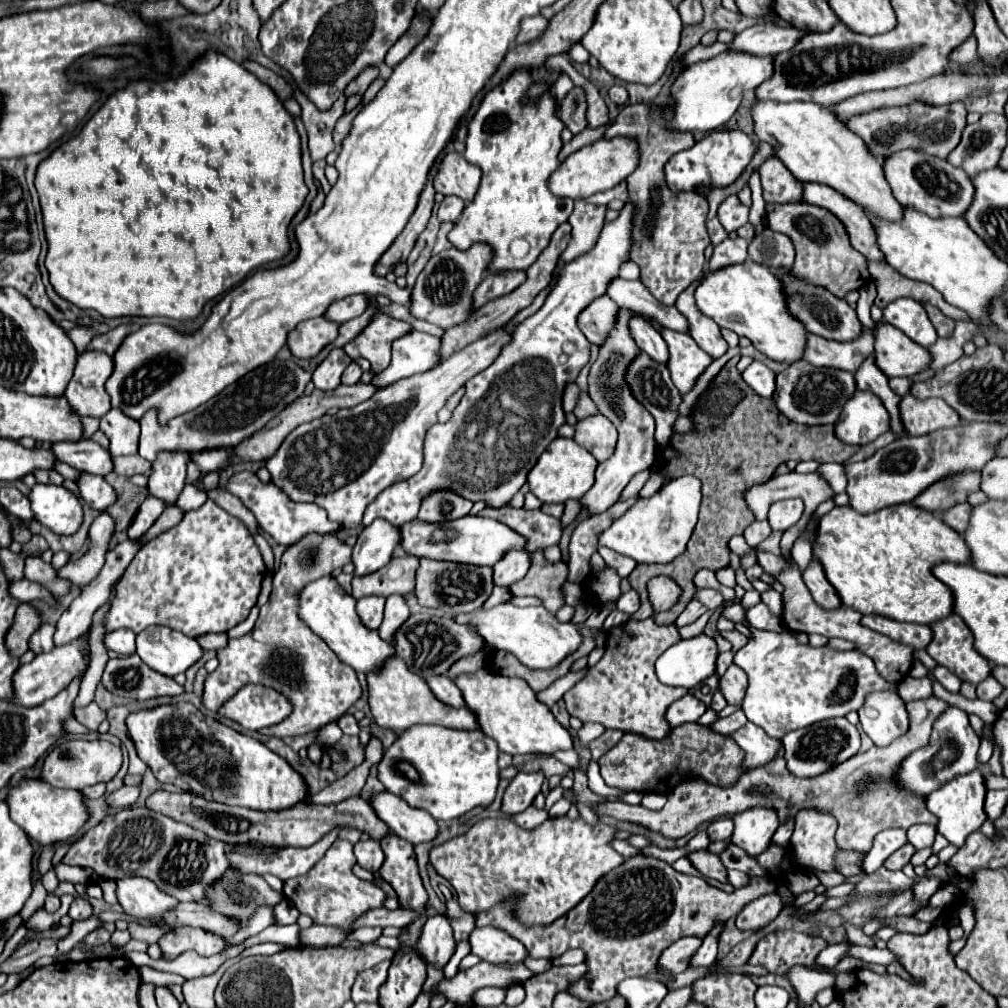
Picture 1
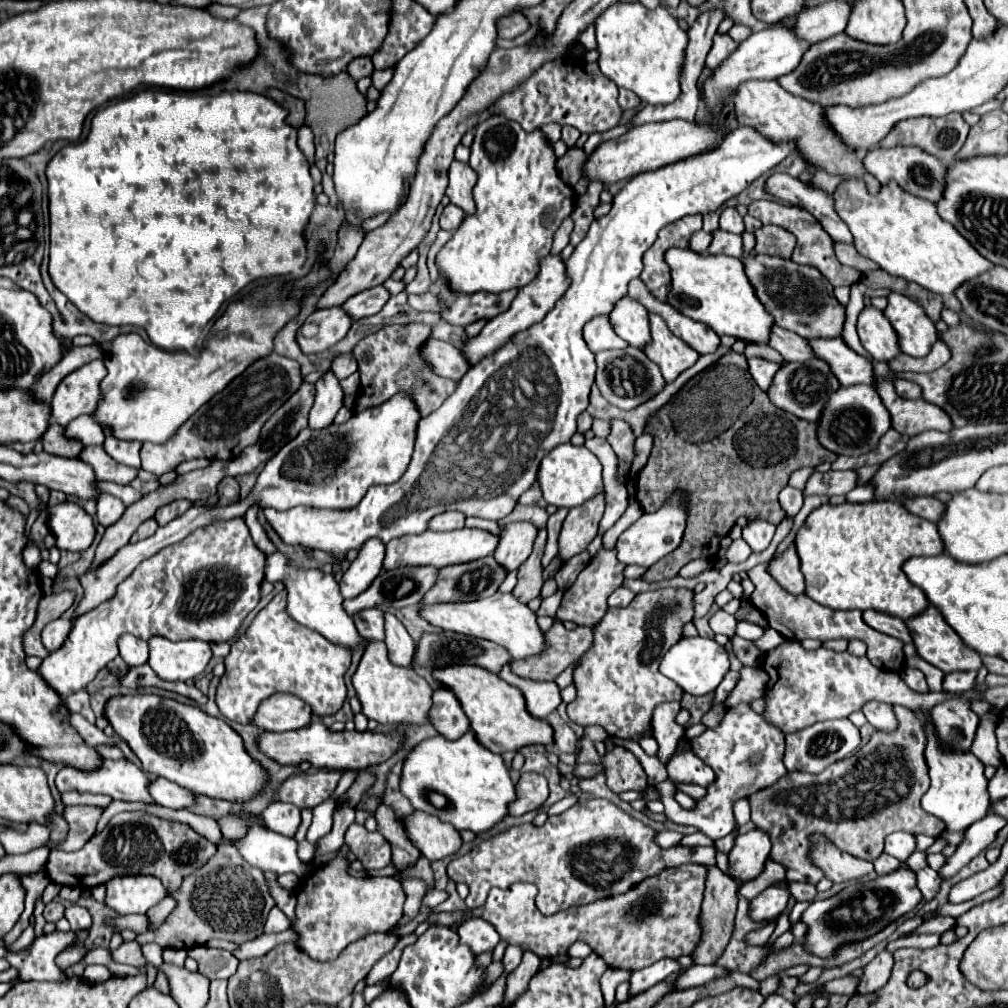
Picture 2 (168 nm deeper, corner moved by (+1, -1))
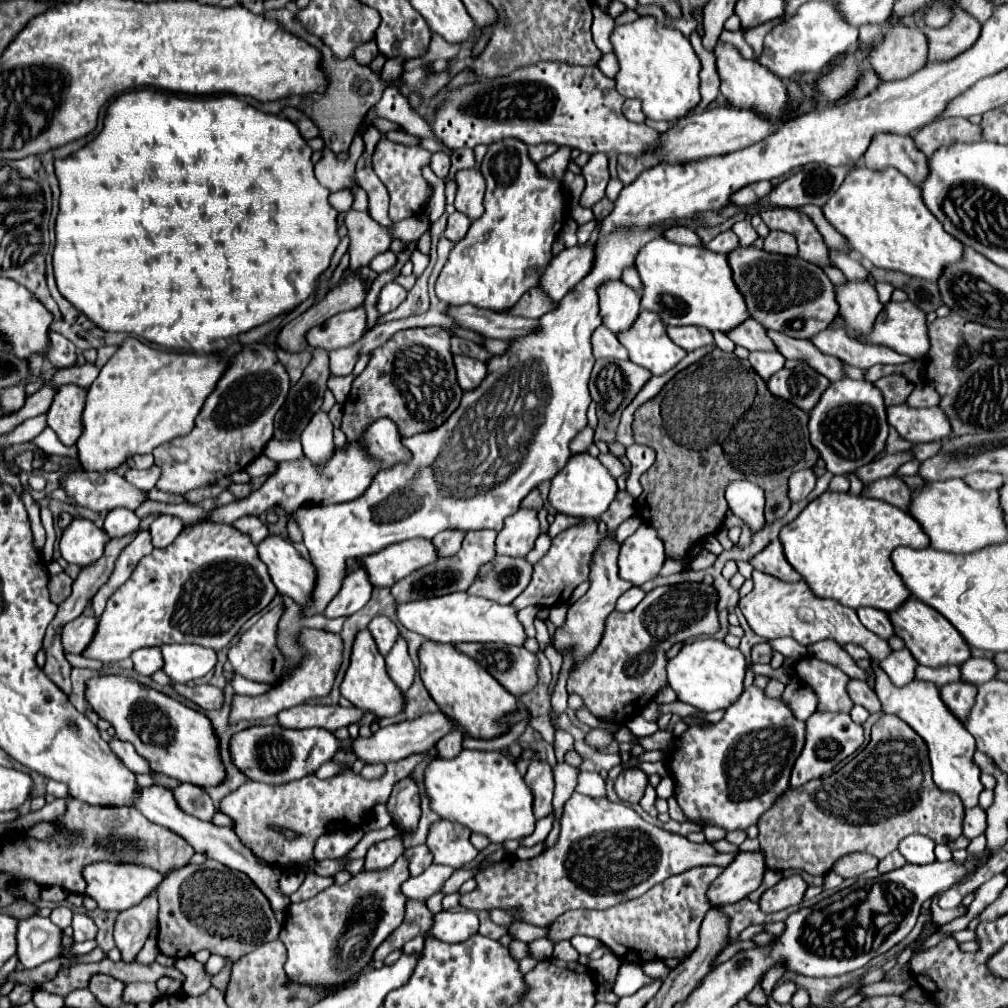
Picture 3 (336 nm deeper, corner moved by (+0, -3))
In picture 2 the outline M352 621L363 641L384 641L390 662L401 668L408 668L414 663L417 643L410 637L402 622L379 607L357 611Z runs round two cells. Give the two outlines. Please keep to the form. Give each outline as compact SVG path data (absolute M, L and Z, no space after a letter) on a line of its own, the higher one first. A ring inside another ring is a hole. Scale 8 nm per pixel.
M379 607L367 608L367 610L357 611L352 621L358 629L358 635L363 641L385 639L385 613Z
M385 613L385 639L390 662L401 668L408 668L414 663L417 643L410 637L402 622L391 613Z

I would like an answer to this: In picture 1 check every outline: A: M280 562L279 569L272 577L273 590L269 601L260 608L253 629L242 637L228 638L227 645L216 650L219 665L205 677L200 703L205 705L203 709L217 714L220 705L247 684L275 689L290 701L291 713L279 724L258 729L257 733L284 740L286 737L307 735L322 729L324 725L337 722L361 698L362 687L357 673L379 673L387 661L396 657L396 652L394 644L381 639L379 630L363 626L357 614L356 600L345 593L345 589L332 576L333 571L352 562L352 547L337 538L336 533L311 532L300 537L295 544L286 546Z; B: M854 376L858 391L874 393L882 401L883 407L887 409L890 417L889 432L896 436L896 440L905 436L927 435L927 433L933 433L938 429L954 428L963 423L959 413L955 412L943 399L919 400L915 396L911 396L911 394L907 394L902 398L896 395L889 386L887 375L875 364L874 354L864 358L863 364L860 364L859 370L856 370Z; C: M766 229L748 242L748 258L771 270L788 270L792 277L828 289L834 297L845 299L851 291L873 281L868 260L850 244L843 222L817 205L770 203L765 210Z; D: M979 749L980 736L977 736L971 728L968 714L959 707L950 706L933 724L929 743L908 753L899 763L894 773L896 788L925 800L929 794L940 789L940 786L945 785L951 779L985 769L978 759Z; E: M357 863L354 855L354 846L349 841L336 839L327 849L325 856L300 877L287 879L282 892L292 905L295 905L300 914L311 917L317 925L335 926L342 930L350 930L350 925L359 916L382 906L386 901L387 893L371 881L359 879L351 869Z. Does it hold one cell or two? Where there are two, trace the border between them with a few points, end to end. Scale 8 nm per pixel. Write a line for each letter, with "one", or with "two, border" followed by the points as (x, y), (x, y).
A: two, border (331, 576), (321, 576), (308, 583), (299, 592), (298, 616), (343, 662), (357, 672)
B: two, border (902, 398), (898, 402), (898, 411), (902, 427), (908, 435)
C: two, border (766, 228), (782, 232), (792, 243), (794, 257), (789, 271)
D: one
E: one

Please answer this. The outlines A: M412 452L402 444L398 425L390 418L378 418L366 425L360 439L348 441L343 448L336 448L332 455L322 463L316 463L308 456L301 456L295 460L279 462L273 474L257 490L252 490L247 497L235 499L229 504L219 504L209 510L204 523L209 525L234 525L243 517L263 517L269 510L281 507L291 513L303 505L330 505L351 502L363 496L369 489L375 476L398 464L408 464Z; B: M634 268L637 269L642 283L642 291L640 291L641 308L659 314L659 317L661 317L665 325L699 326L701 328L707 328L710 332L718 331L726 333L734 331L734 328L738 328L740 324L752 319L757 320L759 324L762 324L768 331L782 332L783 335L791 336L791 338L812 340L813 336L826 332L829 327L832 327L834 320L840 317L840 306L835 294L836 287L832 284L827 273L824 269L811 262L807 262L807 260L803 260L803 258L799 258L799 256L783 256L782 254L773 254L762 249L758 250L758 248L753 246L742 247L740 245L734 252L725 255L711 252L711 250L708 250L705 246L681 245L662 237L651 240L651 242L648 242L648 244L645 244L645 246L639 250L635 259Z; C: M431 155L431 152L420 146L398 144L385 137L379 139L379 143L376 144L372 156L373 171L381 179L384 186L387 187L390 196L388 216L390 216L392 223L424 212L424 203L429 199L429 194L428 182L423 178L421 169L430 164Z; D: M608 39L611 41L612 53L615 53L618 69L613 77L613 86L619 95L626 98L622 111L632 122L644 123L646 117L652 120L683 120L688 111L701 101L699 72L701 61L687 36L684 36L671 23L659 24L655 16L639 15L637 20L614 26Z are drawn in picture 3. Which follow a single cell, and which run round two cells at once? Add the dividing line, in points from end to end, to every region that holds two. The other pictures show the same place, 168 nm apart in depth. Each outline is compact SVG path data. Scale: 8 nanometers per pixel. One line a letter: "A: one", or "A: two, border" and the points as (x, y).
A: one
B: two, border (728, 255), (732, 279), (746, 303), (750, 318)
C: one
D: two, border (626, 99), (637, 98), (645, 117)

